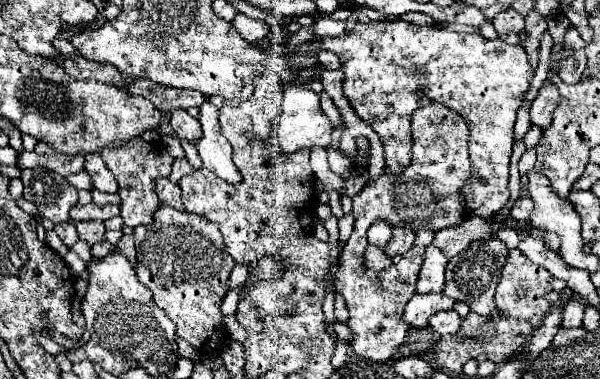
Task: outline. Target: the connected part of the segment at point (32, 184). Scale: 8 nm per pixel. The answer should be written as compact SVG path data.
M33 167L21 171L21 181L25 187L23 199L31 201L43 217L49 217L55 225L69 221L69 209L77 205L77 189L63 175Z

